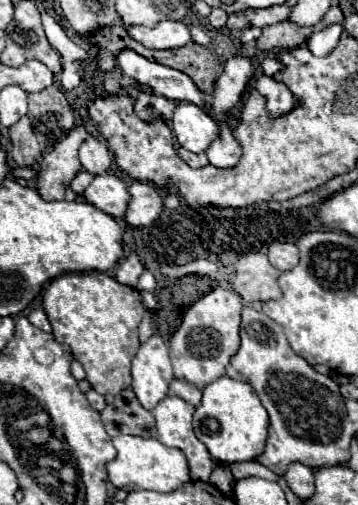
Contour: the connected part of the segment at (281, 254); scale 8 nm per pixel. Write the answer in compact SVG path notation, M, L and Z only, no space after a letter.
M274 242L268 250L268 258L278 270L292 270L298 264L298 248L294 244Z

